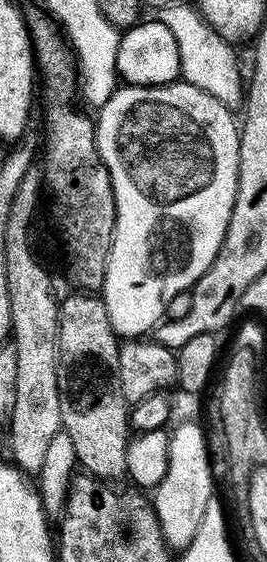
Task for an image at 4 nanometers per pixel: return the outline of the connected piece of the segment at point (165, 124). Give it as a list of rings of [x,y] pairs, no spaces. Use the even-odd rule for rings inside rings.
[[[174,82],[160,86],[121,86],[108,98],[106,104],[100,108],[95,116],[97,130],[97,149],[111,174],[111,186],[115,194],[117,207],[117,221],[111,254],[107,262],[105,285],[99,290],[107,306],[107,318],[111,318],[111,326],[118,337],[141,338],[152,333],[157,325],[165,320],[165,307],[175,294],[192,289],[193,283],[211,266],[215,254],[225,237],[227,222],[231,218],[231,210],[235,206],[237,197],[237,176],[239,170],[239,146],[241,134],[238,121],[233,121],[234,113],[220,104],[211,94],[197,89],[195,85],[186,82]]]

